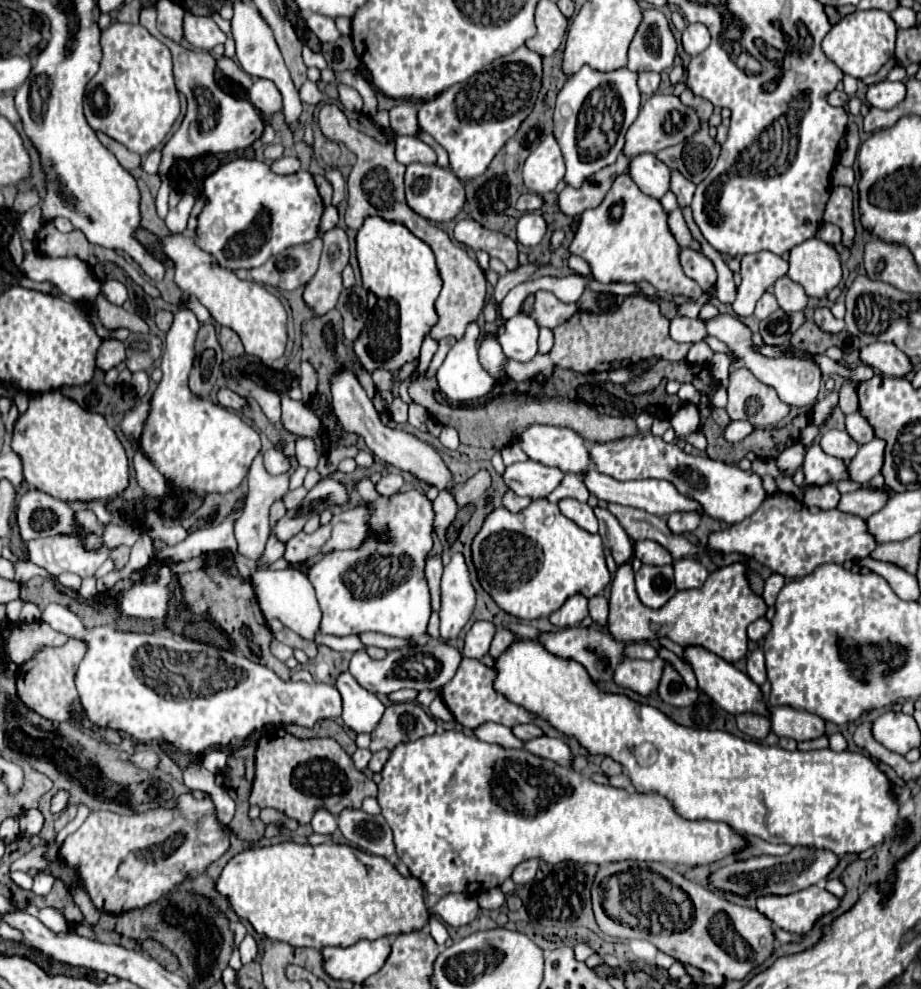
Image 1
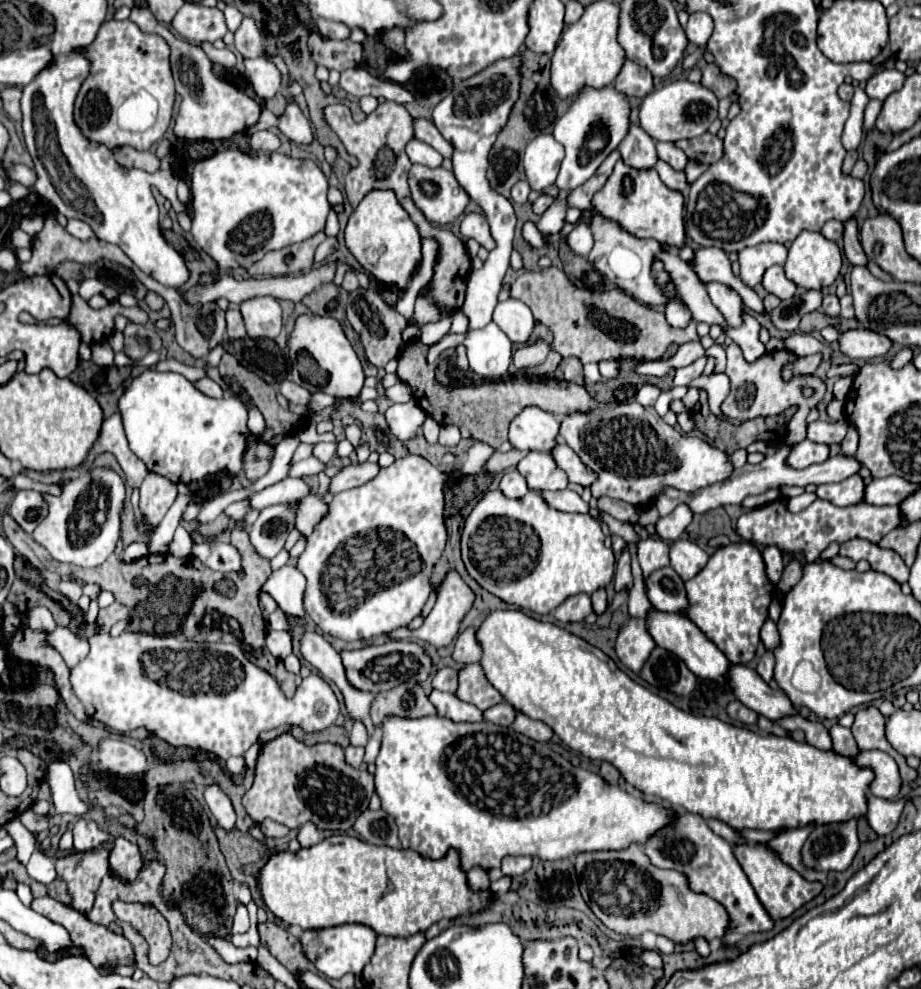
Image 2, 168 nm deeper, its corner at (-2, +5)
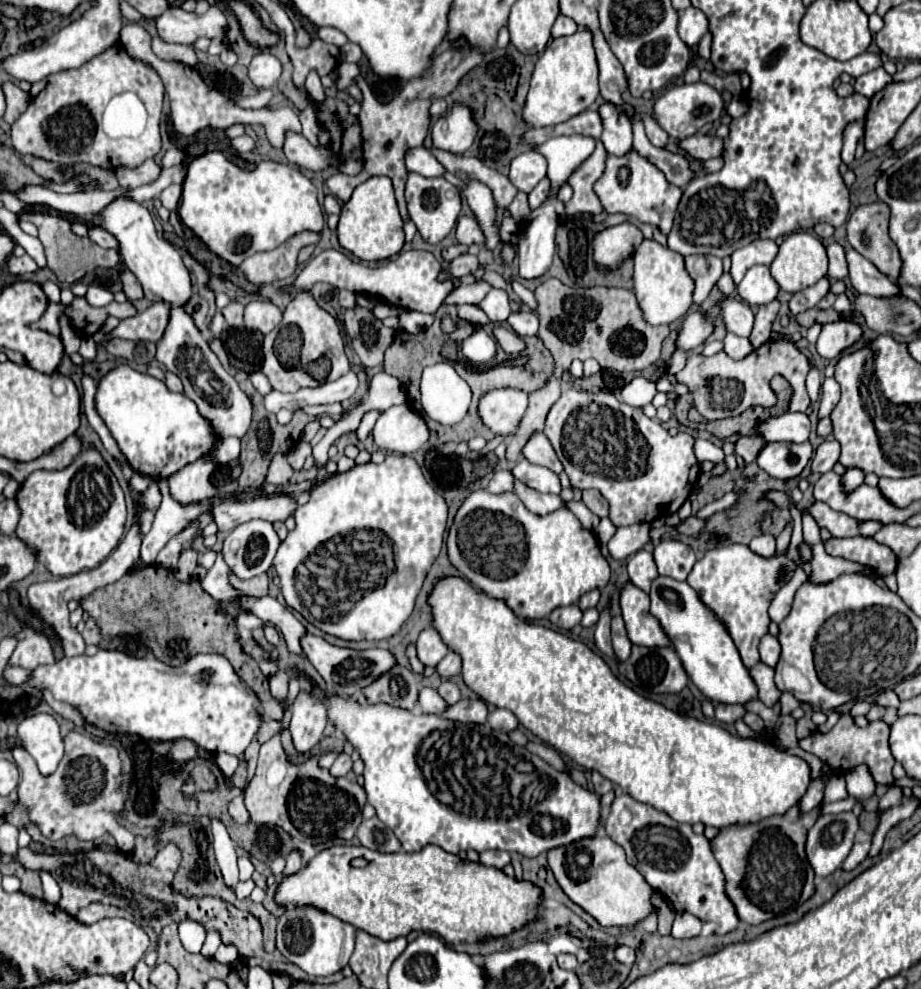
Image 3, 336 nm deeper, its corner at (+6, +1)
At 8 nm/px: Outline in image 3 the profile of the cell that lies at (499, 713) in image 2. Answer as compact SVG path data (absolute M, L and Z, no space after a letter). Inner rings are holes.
M459 700L455 706L449 706L447 712L443 712L443 716L449 720L457 720L457 722L485 724L489 710L483 700Z

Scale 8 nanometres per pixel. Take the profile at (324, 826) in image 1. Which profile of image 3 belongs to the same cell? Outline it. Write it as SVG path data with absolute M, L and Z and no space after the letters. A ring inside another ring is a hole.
M291 852L291 854L287 856L287 866L285 866L283 874L289 874L289 872L299 872L299 870L301 870L301 866L303 866L303 858L299 856L299 852Z

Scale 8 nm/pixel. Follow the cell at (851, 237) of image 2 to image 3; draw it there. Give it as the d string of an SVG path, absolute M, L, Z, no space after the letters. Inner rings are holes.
M847 246L847 264L849 264L849 280L853 288L859 294L869 294L869 296L897 296L899 288L877 268L865 260L861 254L857 254L851 246Z

